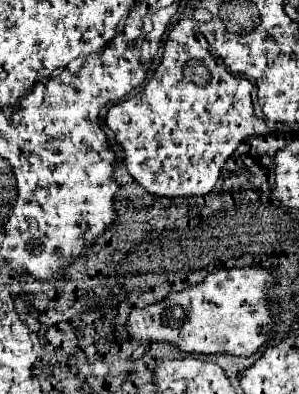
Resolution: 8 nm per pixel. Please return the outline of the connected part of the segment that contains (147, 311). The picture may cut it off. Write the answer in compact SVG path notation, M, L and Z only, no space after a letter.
M218 269L198 285L190 285L166 299L134 309L126 331L136 341L174 343L184 353L254 355L266 341L272 311L266 303L266 283L274 281L266 269Z

